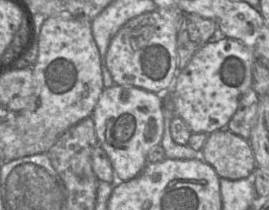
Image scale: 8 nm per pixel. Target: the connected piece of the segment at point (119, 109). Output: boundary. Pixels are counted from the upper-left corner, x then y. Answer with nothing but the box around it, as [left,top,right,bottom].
[91,86,164,181]

